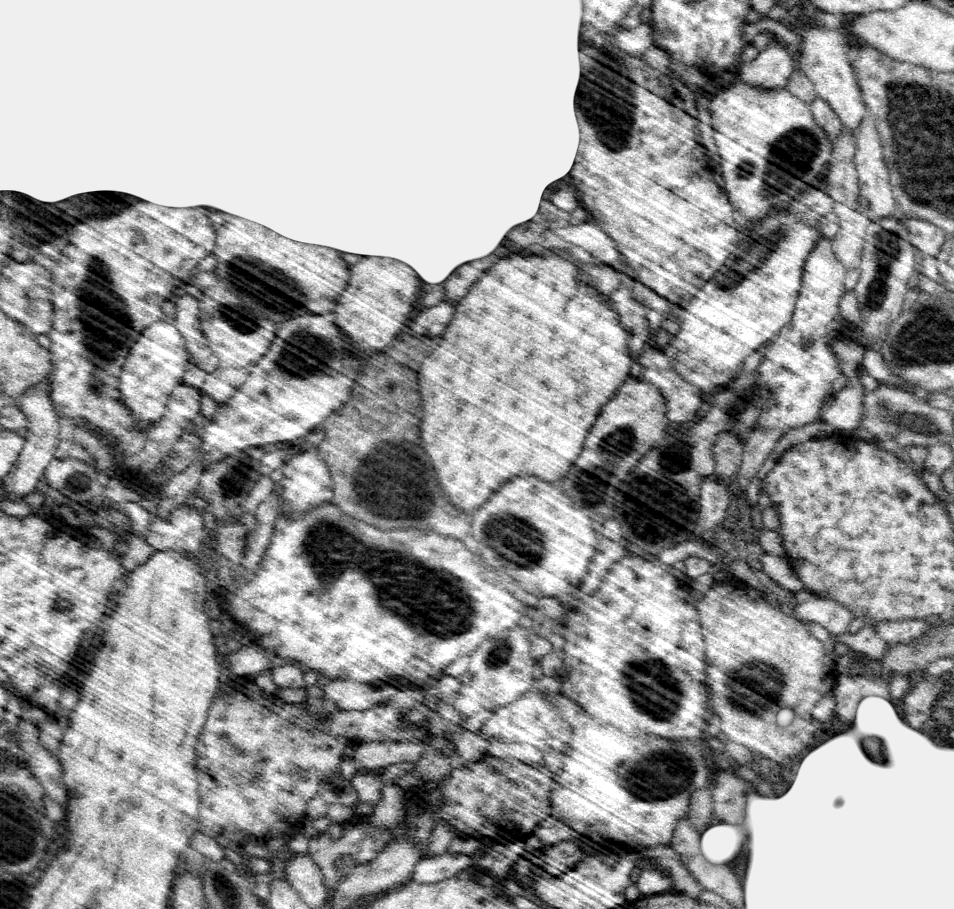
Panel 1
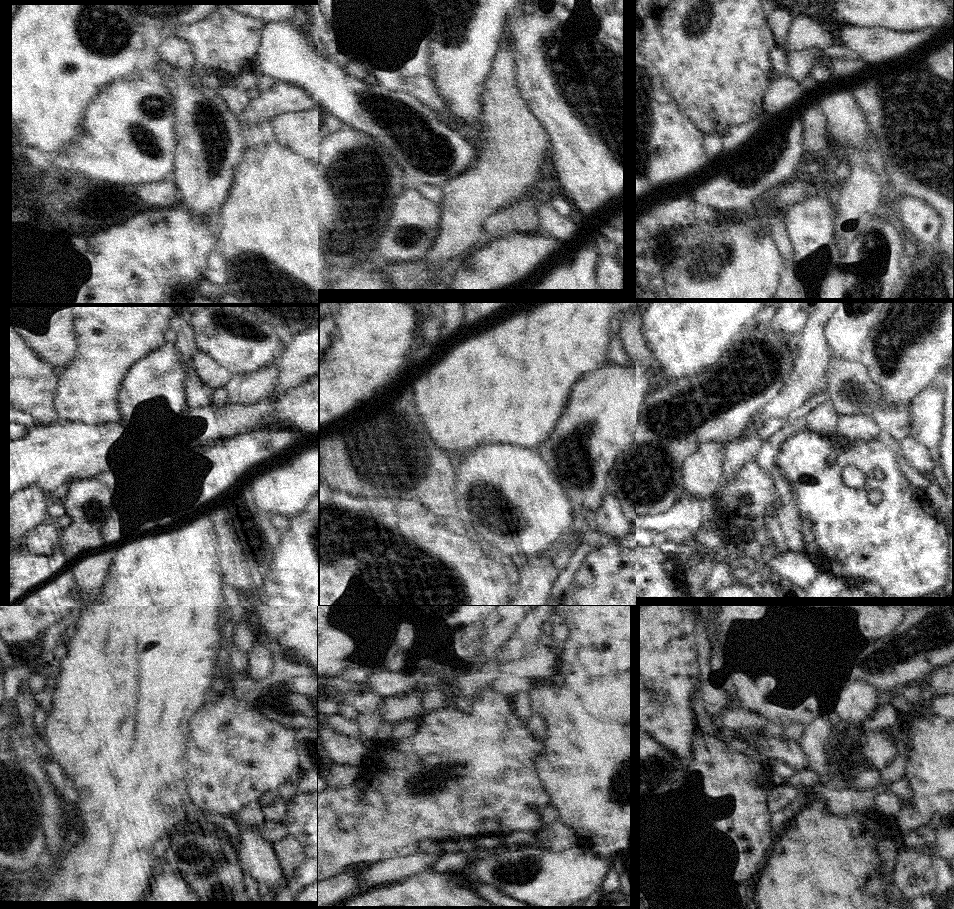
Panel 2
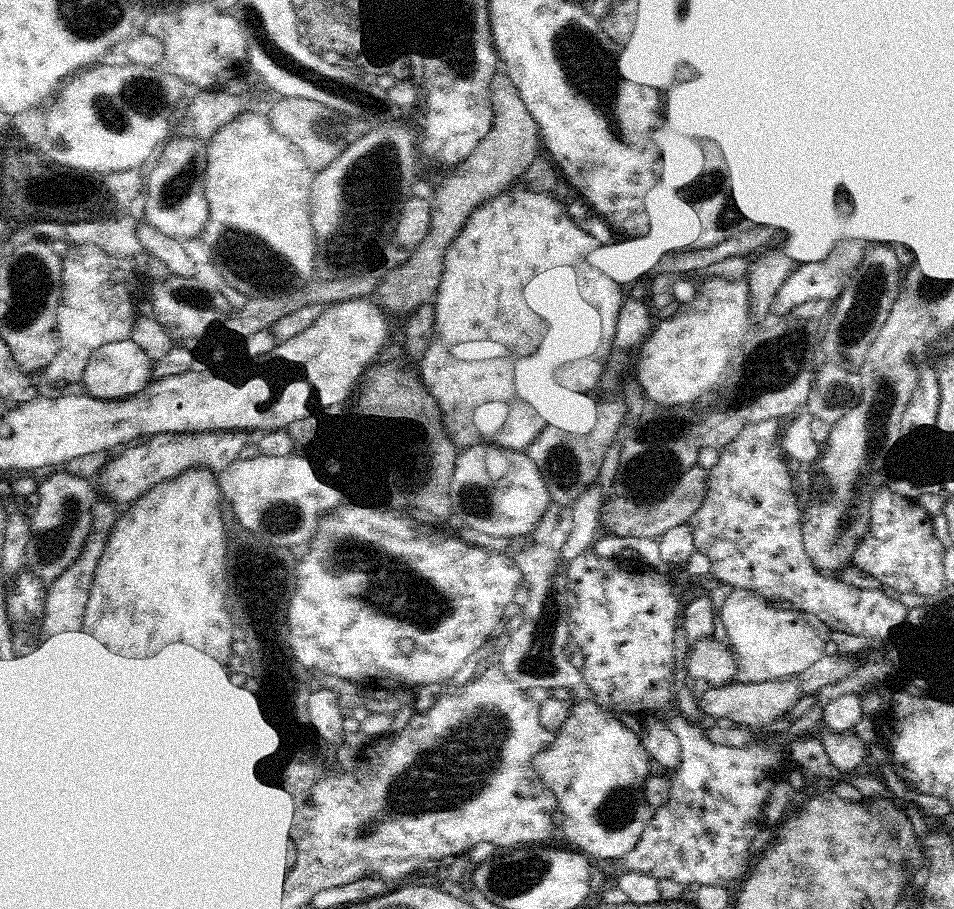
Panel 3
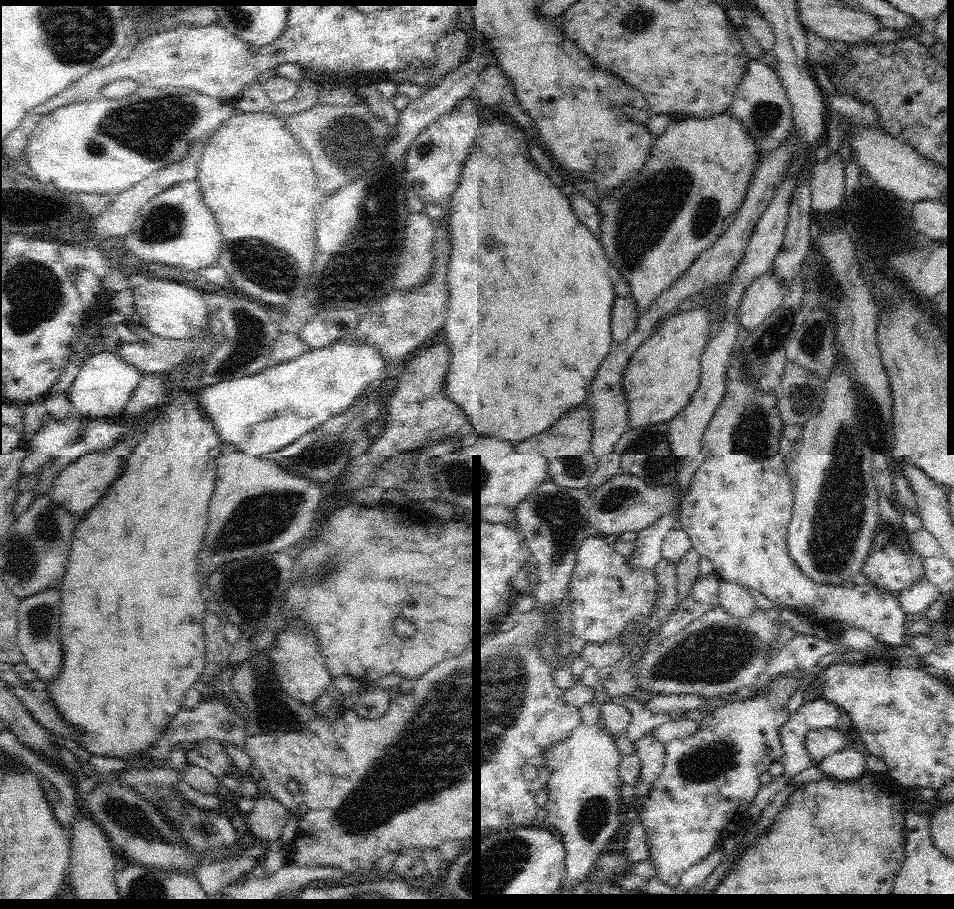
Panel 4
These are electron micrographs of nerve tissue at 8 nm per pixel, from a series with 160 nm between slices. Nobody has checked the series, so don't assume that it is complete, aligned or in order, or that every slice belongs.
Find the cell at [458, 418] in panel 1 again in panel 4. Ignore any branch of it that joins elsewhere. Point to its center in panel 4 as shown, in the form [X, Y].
[529, 298]

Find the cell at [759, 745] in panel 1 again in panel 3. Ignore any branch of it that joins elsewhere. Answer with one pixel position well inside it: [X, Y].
[770, 644]

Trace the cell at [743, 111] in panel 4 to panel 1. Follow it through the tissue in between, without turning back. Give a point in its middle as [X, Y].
[774, 66]

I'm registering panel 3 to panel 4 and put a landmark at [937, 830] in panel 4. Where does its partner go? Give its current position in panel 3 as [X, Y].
[947, 837]

